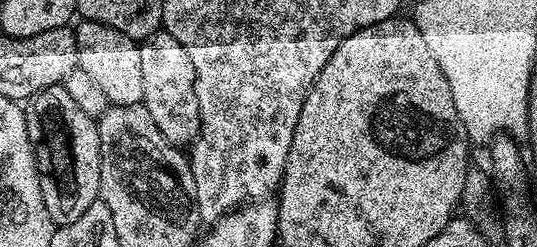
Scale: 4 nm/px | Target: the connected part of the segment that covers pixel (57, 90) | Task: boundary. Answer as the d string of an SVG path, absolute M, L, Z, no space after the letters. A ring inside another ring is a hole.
M63 84L52 85L46 89L46 97L42 99L42 94L36 93L30 99L30 105L36 110L39 105L48 103L48 99L60 107L64 119L68 121L70 127L70 137L50 137L42 139L42 145L48 150L48 157L52 160L52 169L56 173L64 173L64 183L62 183L62 193L78 193L78 199L74 203L74 209L64 209L64 204L59 199L48 201L48 213L52 216L53 222L62 219L62 225L74 223L74 219L82 216L100 196L100 136L96 130L97 122L70 95L64 90ZM50 95L50 97L48 97Z

